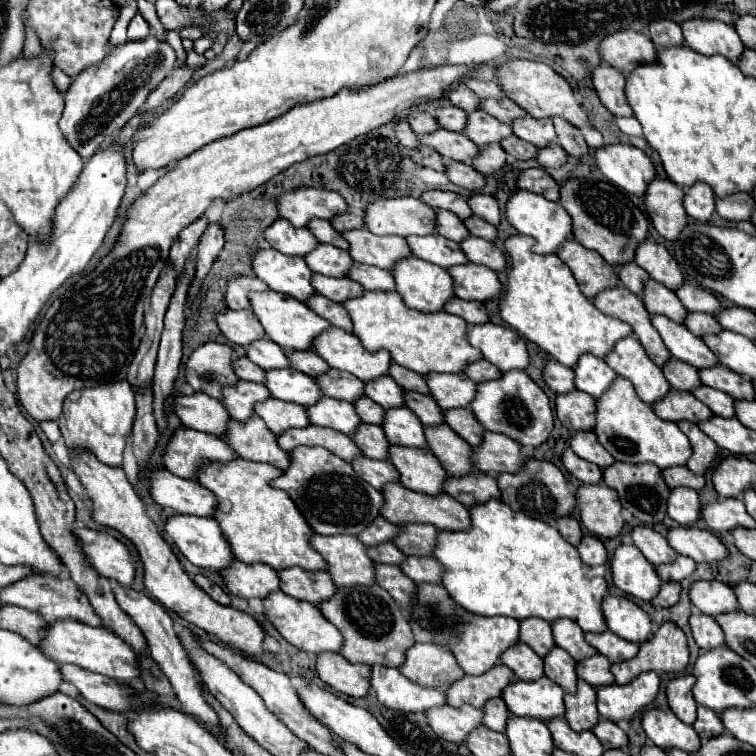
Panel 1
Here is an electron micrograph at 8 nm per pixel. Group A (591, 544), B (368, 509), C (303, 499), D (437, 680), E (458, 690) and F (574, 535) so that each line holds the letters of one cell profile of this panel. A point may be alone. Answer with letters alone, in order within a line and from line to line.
A
B C
D
E
F

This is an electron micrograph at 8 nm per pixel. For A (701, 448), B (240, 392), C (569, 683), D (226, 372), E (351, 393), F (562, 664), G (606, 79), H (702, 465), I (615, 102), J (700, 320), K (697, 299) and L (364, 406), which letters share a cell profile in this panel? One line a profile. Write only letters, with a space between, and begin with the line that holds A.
A H
B
C F
D
E
G I
J
K
L

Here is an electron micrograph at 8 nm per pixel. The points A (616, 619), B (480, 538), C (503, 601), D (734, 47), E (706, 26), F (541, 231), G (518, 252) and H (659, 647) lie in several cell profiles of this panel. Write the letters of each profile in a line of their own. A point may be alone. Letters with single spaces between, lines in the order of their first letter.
A
B C
D E
F
G
H

